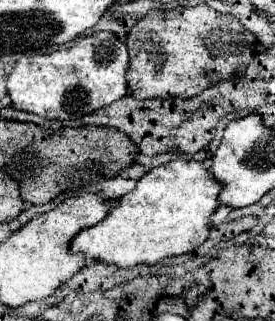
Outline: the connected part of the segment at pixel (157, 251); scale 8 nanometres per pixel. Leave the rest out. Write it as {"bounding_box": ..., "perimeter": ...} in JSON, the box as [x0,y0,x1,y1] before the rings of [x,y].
{"bounding_box":[69,160,221,266],"perimeter":[[[175,160],[157,166],[141,176],[135,190],[119,198],[99,224],[83,228],[69,250],[99,262],[113,262],[113,266],[159,264],[165,258],[187,254],[207,240],[209,218],[219,206],[219,192],[221,184],[201,162]]]}

